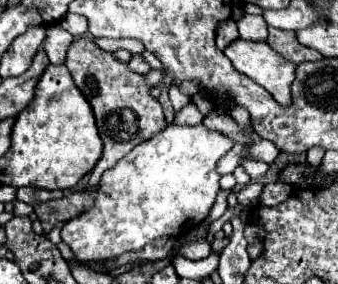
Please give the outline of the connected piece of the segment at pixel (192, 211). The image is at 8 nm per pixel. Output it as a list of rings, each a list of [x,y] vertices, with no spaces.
[[[168,125],[150,141],[136,145],[136,149],[132,149],[126,157],[122,157],[122,161],[118,161],[118,165],[114,165],[102,175],[94,207],[82,217],[76,217],[62,227],[62,241],[72,249],[74,257],[80,263],[96,263],[116,259],[122,253],[140,251],[146,243],[152,243],[164,235],[180,237],[186,233],[186,229],[192,231],[200,225],[200,221],[210,213],[214,205],[214,199],[220,191],[220,175],[216,173],[216,161],[226,155],[230,147],[230,139],[222,137],[220,133],[208,131],[204,125]]]

